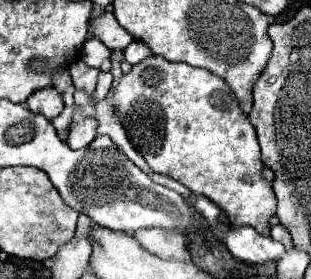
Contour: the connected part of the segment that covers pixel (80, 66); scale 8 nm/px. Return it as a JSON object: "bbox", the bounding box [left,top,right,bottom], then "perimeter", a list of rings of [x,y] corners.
{"bbox":[68,61,100,95],"perimeter":[[[74,61],[68,69],[70,69],[70,75],[72,75],[74,87],[84,89],[88,95],[92,95],[94,85],[96,85],[96,77],[98,77],[100,71],[94,69],[94,67],[88,67],[84,61]]]}

